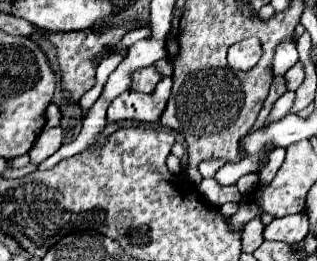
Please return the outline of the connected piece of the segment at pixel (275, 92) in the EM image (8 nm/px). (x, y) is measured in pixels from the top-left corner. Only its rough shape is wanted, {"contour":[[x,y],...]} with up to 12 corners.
{"contour":[[274,76],[270,94],[249,133],[262,128],[274,102],[288,88],[284,76]]}

